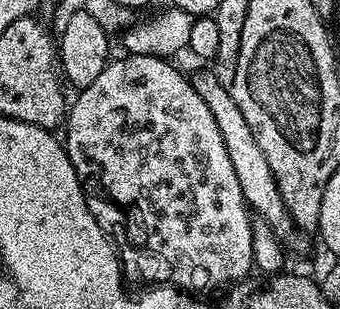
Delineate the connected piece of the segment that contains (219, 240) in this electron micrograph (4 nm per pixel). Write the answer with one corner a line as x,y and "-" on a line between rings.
126,53
125,58
114,57
111,61
105,65
103,72
99,72
99,77
95,79
92,84
87,84
87,88
77,90
75,96
77,99
72,99
71,105
67,110
67,117
63,122
63,131
65,130
65,138
63,134
63,145
67,156
71,160
71,164
75,168
75,172
79,176
81,181
81,187
85,193
85,199
87,200
87,208
91,212
91,216
95,216
95,220
99,224
99,228
103,228
103,232
111,236
114,243
119,244
119,257
123,263
124,269
129,270
133,274
137,274
141,270
141,274
145,278
154,278
152,281
157,284
168,284
174,288
180,288
185,292
197,292
193,290
213,290
216,286
228,287
230,284
240,282
242,279
248,279
254,269
253,264
253,249
251,248
251,224
253,218
251,217
251,209
245,202
243,196
243,188
239,188
239,180
235,177
235,168
231,165
231,159
227,156
227,147
223,144
223,136
219,136
219,128
215,125
215,120
211,116
211,111
208,110
207,104
203,104
203,99
199,96
199,92
195,92
192,81
188,77
185,78
176,70
172,65
172,61
156,58
153,54
130,54

